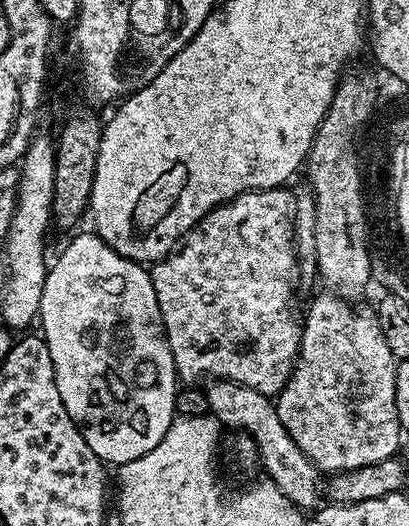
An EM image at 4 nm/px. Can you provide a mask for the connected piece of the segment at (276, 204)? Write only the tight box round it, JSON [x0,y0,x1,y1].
[149,189,303,397]

